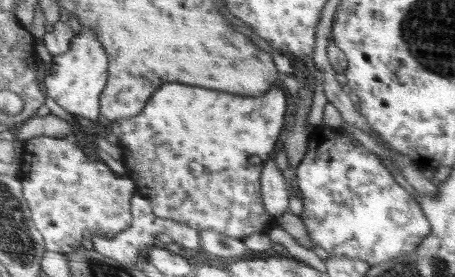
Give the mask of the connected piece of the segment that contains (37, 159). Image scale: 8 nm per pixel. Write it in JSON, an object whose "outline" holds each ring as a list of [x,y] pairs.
{"outline":[[[72,133],[65,137],[36,136],[26,140],[20,150],[23,165],[19,177],[23,197],[28,203],[32,223],[43,237],[47,251],[70,254],[85,245],[83,234],[86,230],[96,232],[98,237],[110,239],[130,229],[133,222],[130,202],[136,188],[134,181],[128,173],[116,174],[104,161],[90,160],[86,152],[78,147],[78,139]]]}

